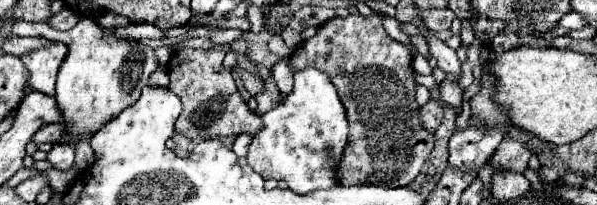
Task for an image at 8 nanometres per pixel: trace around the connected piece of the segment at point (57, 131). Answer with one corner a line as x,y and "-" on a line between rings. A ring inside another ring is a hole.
50,124
46,128
40,128
36,134
34,134
34,142
40,144
40,142
48,142
48,144
56,144
60,142
64,136
64,126
62,124

